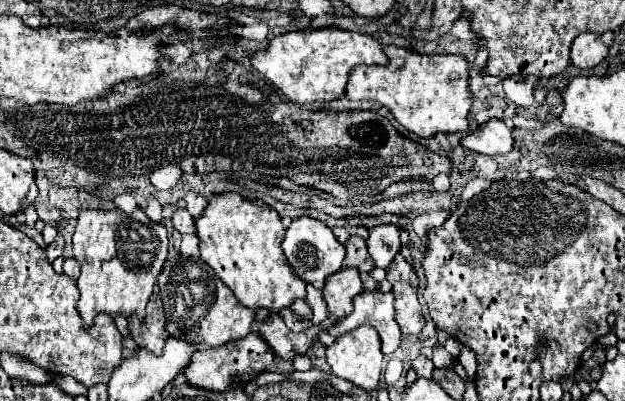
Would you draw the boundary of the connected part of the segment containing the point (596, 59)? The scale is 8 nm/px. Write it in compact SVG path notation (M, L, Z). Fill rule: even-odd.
M580 34L574 42L572 42L572 50L570 50L570 62L576 68L594 68L598 66L604 58L608 56L608 48L604 46L604 42L600 40L600 34Z

